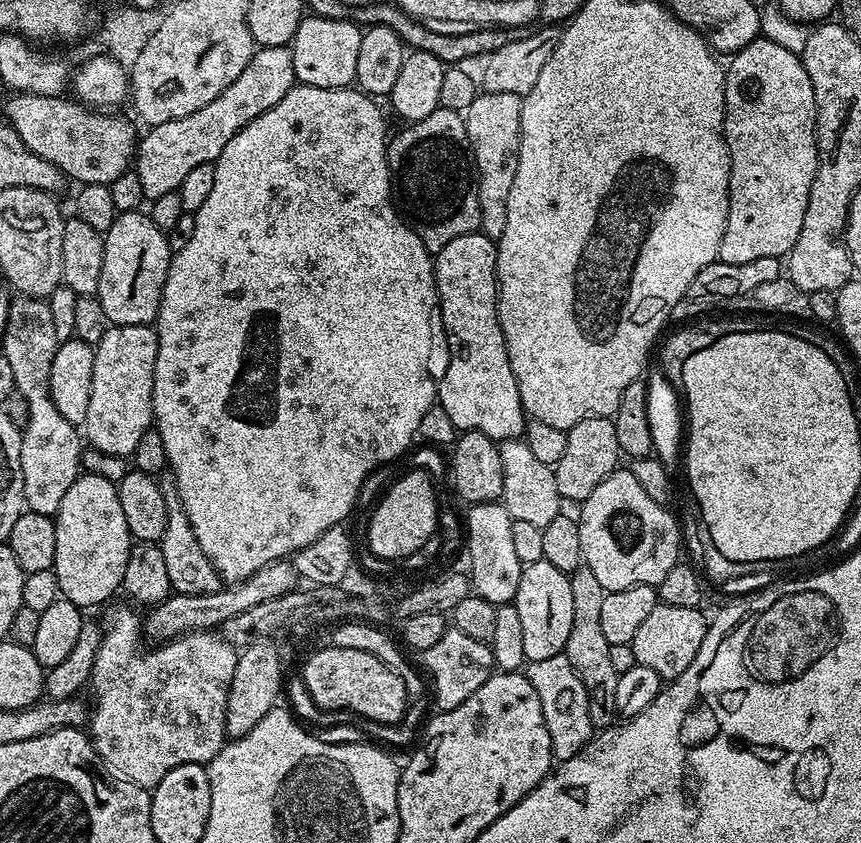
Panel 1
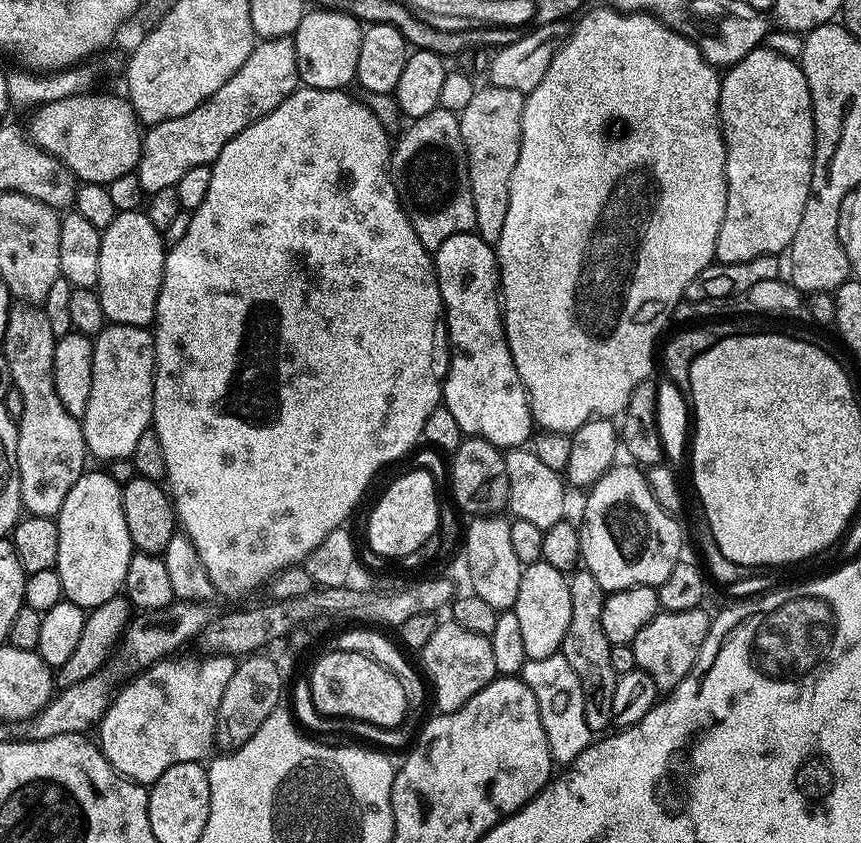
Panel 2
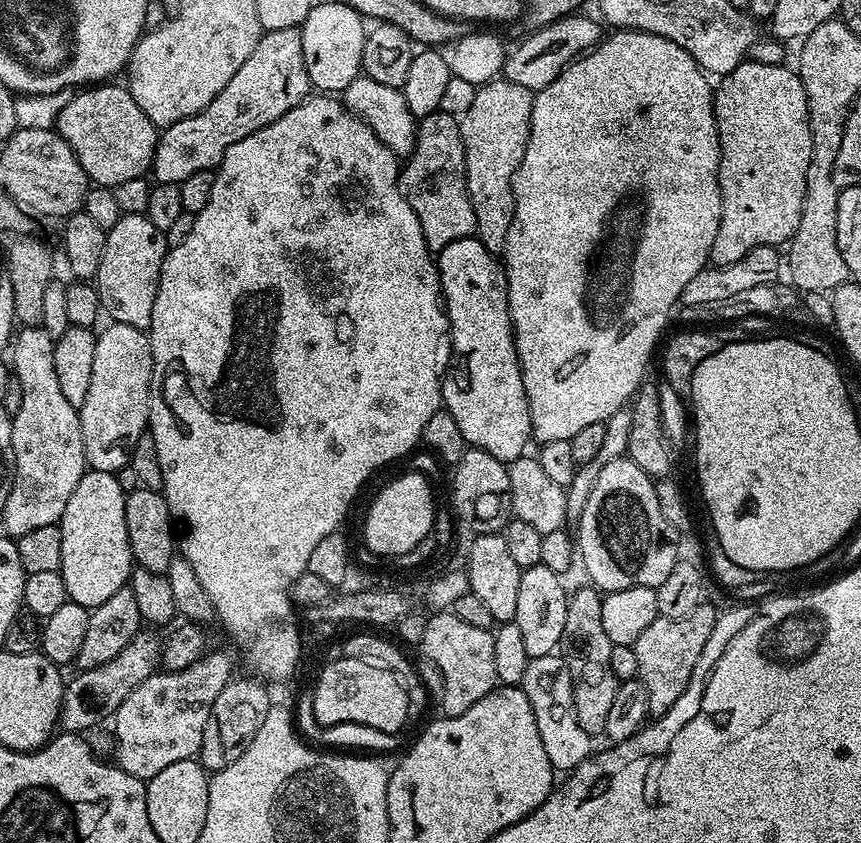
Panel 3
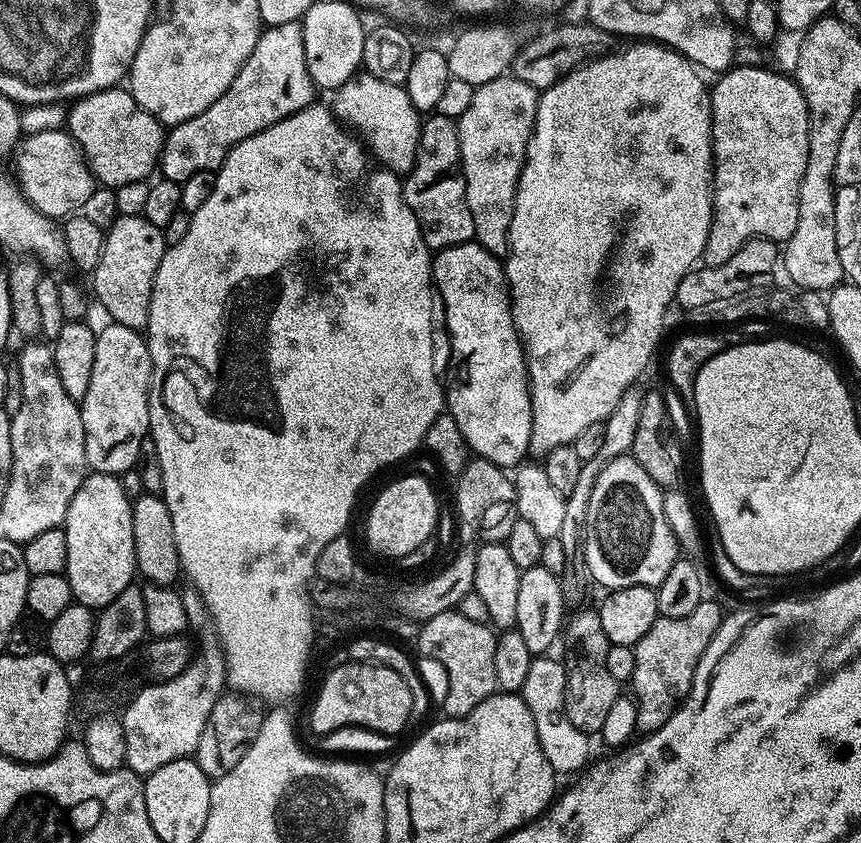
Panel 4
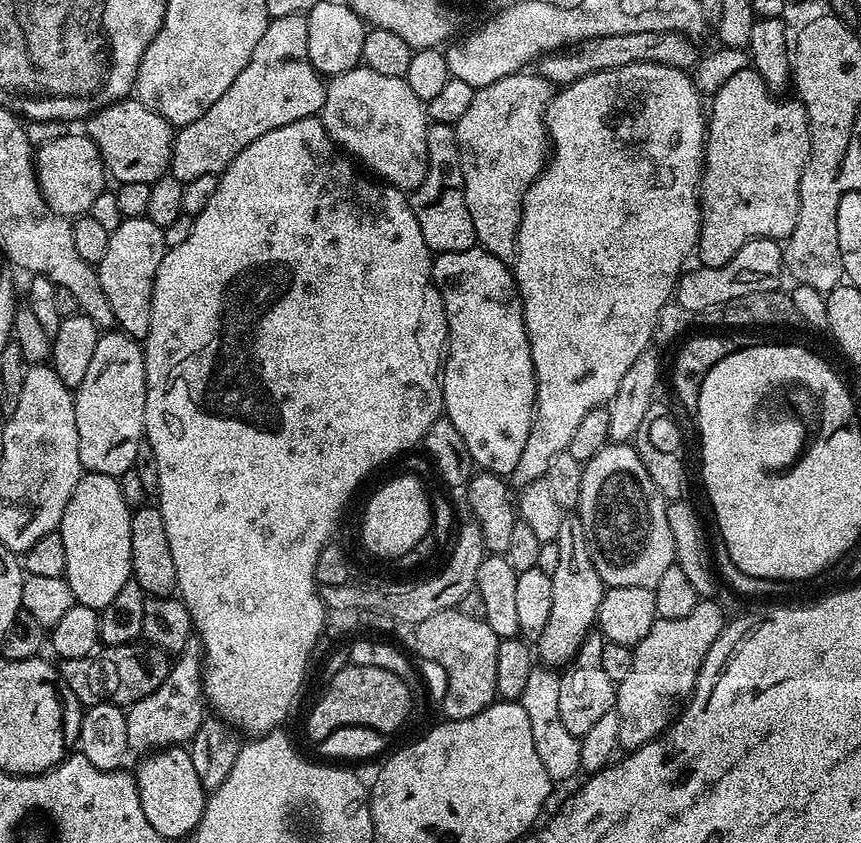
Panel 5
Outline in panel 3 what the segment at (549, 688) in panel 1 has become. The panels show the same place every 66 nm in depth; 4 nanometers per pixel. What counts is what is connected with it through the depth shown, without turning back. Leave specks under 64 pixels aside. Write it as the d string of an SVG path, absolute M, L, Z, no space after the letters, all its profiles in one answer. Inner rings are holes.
M563 655L531 657L522 687L526 698L530 698L530 710L534 710L534 722L538 722L538 735L542 738L546 758L550 758L557 773L571 773L586 757L592 755L594 740L578 726L578 718L574 714L574 686Z

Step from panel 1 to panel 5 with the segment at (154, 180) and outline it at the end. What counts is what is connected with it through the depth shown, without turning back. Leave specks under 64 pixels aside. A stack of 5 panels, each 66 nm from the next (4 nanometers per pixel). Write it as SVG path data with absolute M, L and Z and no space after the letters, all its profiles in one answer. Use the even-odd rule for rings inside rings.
M304 14L269 19L266 34L262 34L258 46L254 46L246 70L234 78L230 90L226 90L226 94L222 94L202 118L194 118L194 122L183 125L175 133L170 175L183 184L202 178L202 174L219 177L230 162L234 162L250 142L262 138L262 134L270 134L270 130L278 130L278 126L319 113L324 107L326 84L308 60L307 29L308 18Z

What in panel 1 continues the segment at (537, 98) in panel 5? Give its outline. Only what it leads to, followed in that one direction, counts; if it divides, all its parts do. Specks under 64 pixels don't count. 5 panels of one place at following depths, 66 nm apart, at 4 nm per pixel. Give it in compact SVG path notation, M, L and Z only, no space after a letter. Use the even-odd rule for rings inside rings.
M481 91L463 113L468 131L470 159L474 165L476 193L480 203L480 227L491 240L499 241L506 230L506 210L510 186L514 182L516 163L520 157L520 105L521 97Z

